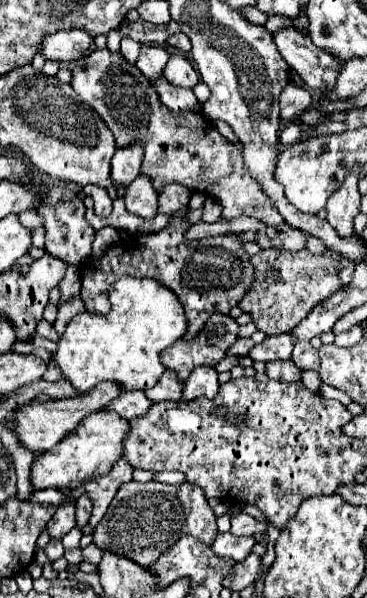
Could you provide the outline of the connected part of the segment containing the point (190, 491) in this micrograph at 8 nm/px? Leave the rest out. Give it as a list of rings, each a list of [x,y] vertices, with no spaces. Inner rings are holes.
[[[133,480],[119,488],[105,518],[95,528],[93,538],[95,546],[101,550],[115,552],[141,566],[151,566],[151,562],[155,562],[155,558],[159,558],[159,554],[173,546],[183,534],[195,536],[209,546],[217,536],[215,520],[217,518],[203,492],[189,482],[183,482],[181,486],[167,486],[159,482],[139,484]]]

